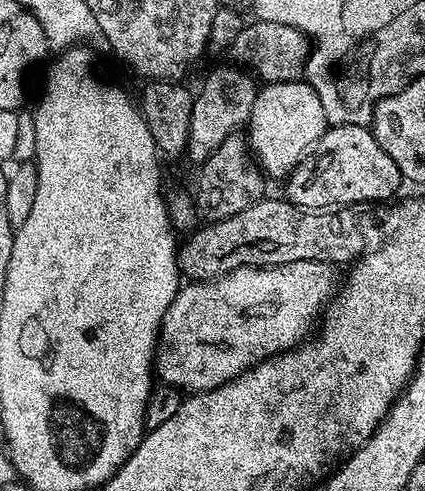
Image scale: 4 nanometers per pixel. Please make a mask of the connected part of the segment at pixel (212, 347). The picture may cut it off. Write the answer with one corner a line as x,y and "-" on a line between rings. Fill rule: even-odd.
322,261
282,263
266,267
247,265
212,281
185,284
174,295
174,303
170,303
160,324
154,358
155,376
163,384
185,394
204,393
244,373
257,362
300,344
309,332
307,329
312,325
312,317
319,318
326,302
333,296
332,269
331,264

